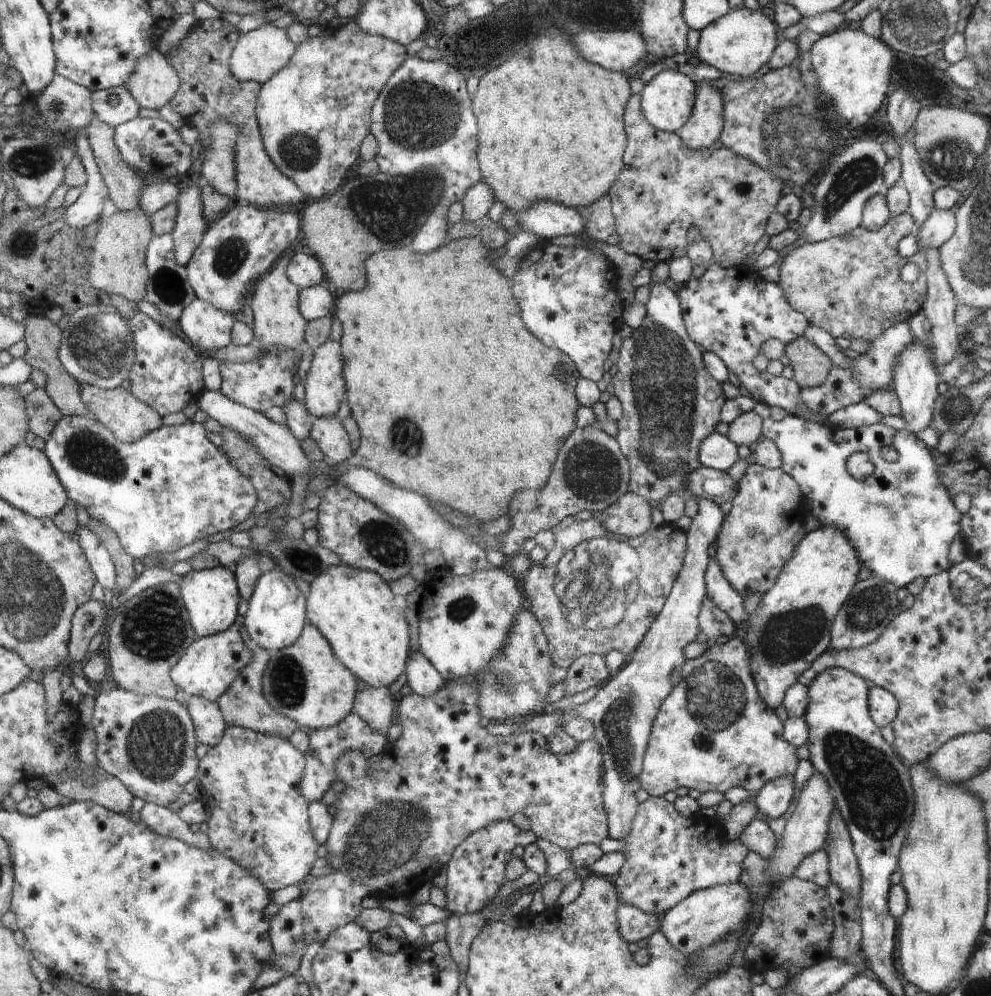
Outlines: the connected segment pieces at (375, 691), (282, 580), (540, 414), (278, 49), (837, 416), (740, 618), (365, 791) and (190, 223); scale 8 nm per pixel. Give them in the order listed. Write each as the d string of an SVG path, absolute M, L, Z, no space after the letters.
M364 686L357 696L356 709L353 712L374 732L386 737L388 734L386 728L392 722L392 714L394 714L394 702L390 698L389 688Z
M277 566L261 574L256 582L252 597L248 601L248 612L244 618L244 631L250 641L264 647L268 652L274 652L293 646L304 632L306 624L306 600L302 592L296 588L292 577L284 574Z
M479 237L452 240L446 246L440 246L432 254L414 254L408 252L406 248L396 248L396 250L382 250L373 256L374 258L369 258L365 262L368 285L362 291L340 293L334 316L335 321L342 322L339 342L342 342L342 354L346 354L346 382L350 382L350 398L346 400L361 435L359 448L344 463L350 468L354 466L354 468L372 470L392 482L394 486L416 492L428 501L448 504L448 507L453 509L458 508L458 511L468 514L481 525L509 515L512 494L516 497L517 494L526 492L526 489L542 489L548 484L552 473L550 468L556 460L556 454L562 448L564 440L570 436L570 432L576 428L578 402L574 388L576 380L580 380L576 364L564 352L554 347L548 348L546 343L542 344L526 330L526 326L520 320L520 306L512 296L508 278L504 278L490 264L488 250L482 246Z
M264 24L252 32L240 33L240 40L234 50L230 69L233 71L234 78L239 82L254 81L264 85L289 65L288 60L292 60L292 54L295 53L297 50L290 42L290 38L286 36L284 29L280 30L272 24Z
M863 400L860 403L839 409L827 418L829 426L840 426L840 428L859 428L872 426L882 422L882 414L876 412L872 406L868 406Z
M716 557L709 559L708 569L705 573L705 584L712 602L720 610L725 611L743 629L746 620L748 620L748 614L743 608L743 598L726 581Z
M454 678L443 686L442 690L438 690L432 696L422 697L412 692L408 696L401 698L398 704L398 722L402 726L402 736L398 738L392 748L388 744L382 750L381 758L374 767L370 766L370 758L367 758L360 750L346 750L338 762L334 764L334 772L336 772L336 781L341 781L345 785L345 789L338 796L336 802L337 813L332 820L332 828L326 840L326 856L324 859L331 866L331 873L326 876L314 876L314 879L306 883L306 890L300 894L300 908L304 912L304 948L300 952L294 954L278 954L273 951L268 958L268 967L282 968L286 974L292 975L298 972L303 952L314 942L326 941L330 934L334 934L346 924L355 922L362 914L362 898L366 898L368 894L379 896L382 899L389 898L411 898L414 892L420 888L426 881L432 881L444 868L448 865L454 850L466 839L470 834L477 833L478 830L485 829L491 823L500 821L510 821L515 814L524 814L530 820L530 831L536 838L548 840L551 844L558 846L561 850L572 851L582 844L594 844L599 846L602 840L609 837L609 822L605 812L605 798L602 795L602 759L600 744L595 738L580 742L572 753L564 755L556 755L550 752L550 737L542 736L534 730L523 731L509 736L494 736L492 732L480 728L478 724L474 726L474 710L476 706L481 706L481 697L478 690L474 688L474 684L470 684L470 680L462 678Z
M204 182L185 188L178 200L179 216L173 236L181 266L188 267L193 261L211 225L206 220L203 190L199 190L204 187Z

